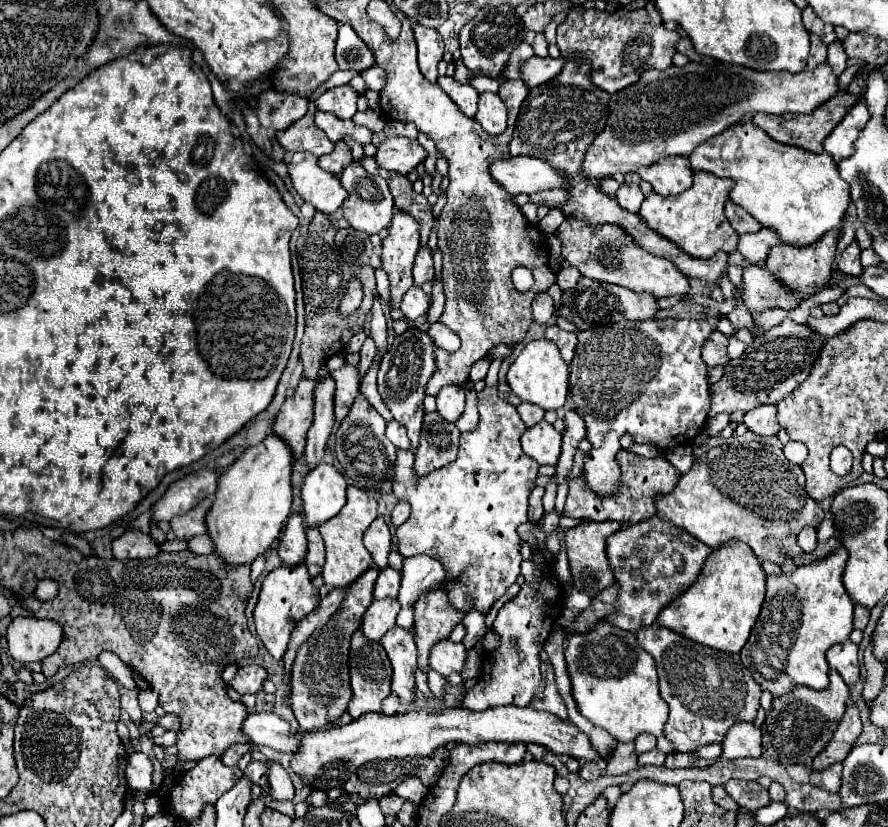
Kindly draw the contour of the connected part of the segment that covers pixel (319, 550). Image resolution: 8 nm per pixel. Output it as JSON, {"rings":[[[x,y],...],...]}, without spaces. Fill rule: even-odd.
{"rings":[[[308,527],[306,537],[308,537],[308,553],[304,563],[308,567],[310,577],[316,577],[322,573],[322,565],[324,565],[324,541],[318,527]]]}

